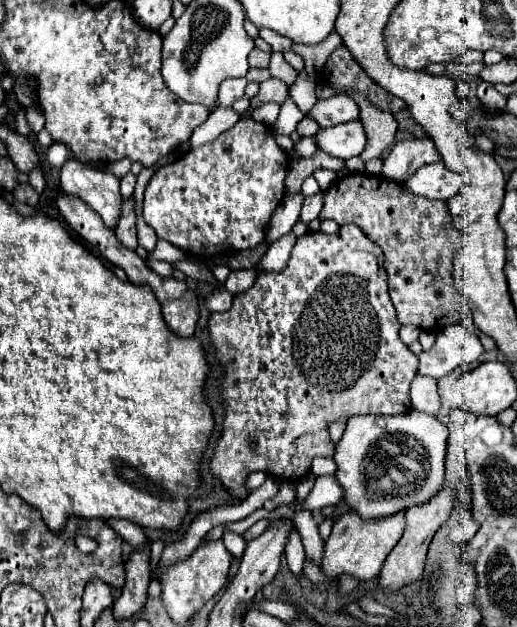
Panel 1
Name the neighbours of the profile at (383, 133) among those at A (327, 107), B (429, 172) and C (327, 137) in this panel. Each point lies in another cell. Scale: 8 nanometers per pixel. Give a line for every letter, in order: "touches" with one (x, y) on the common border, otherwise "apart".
A: touches (355, 102)
B: apart
C: touches (366, 135)

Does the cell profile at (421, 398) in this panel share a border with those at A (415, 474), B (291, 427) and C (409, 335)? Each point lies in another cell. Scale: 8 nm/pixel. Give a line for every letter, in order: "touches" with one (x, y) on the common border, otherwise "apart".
A: touches (424, 412)
B: touches (409, 391)
C: apart

